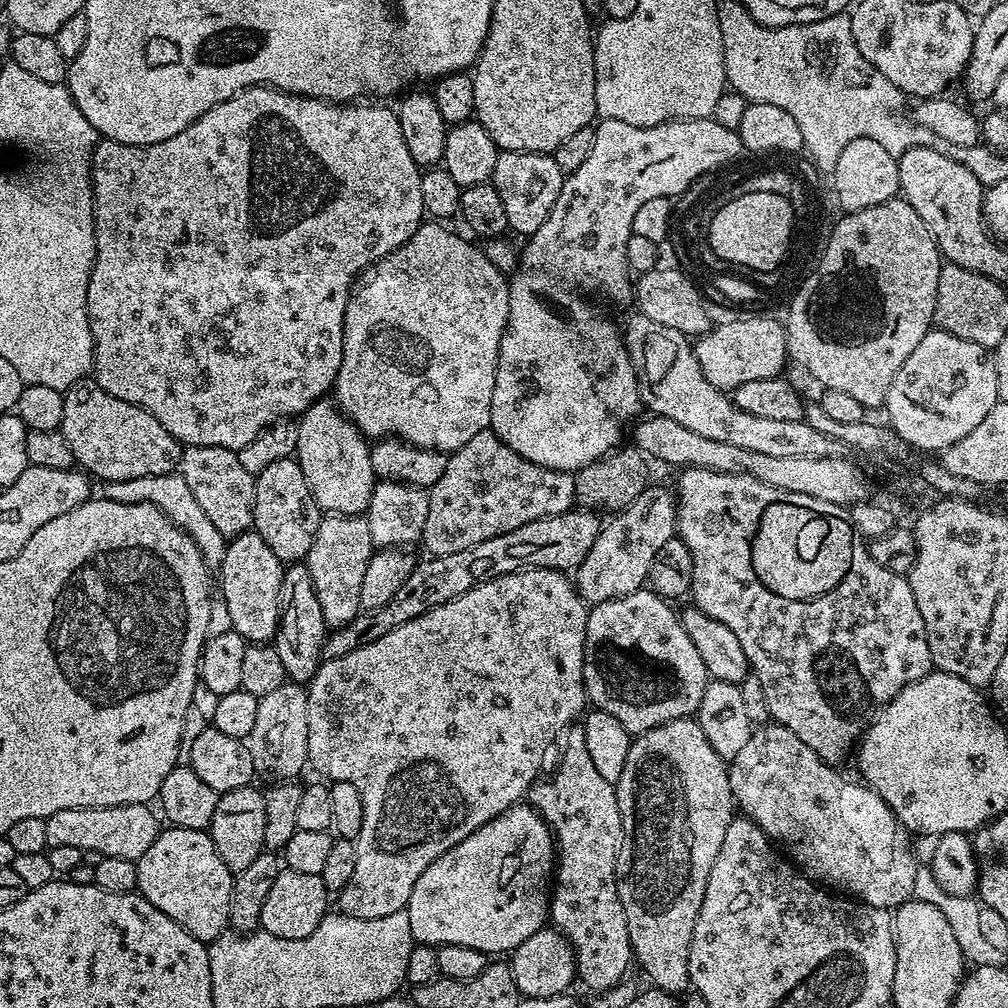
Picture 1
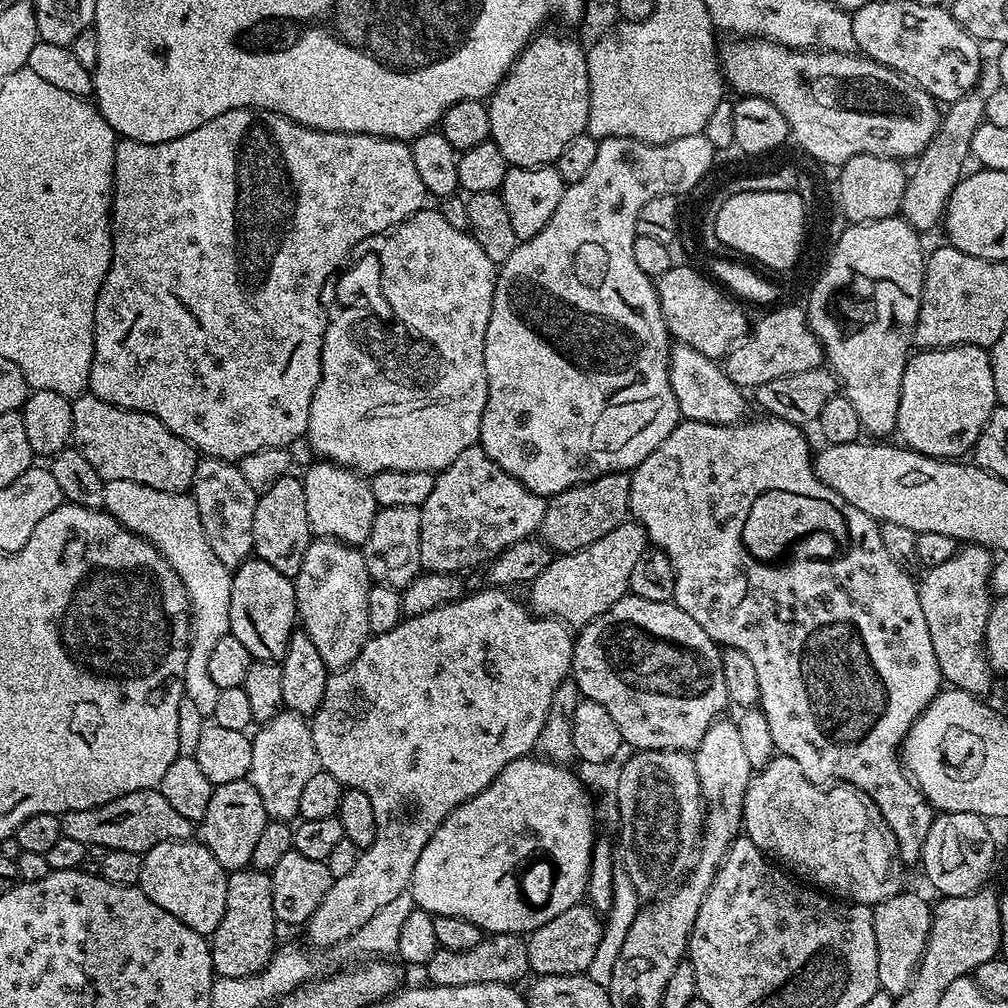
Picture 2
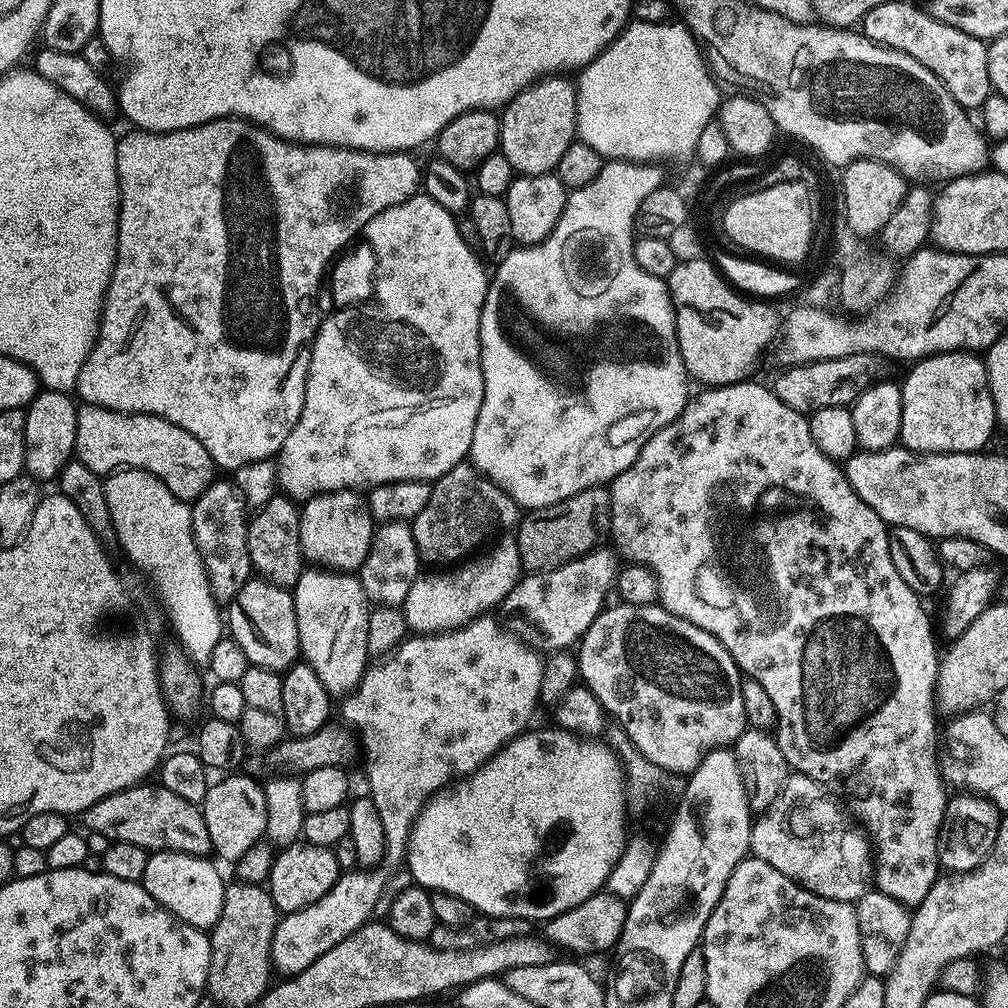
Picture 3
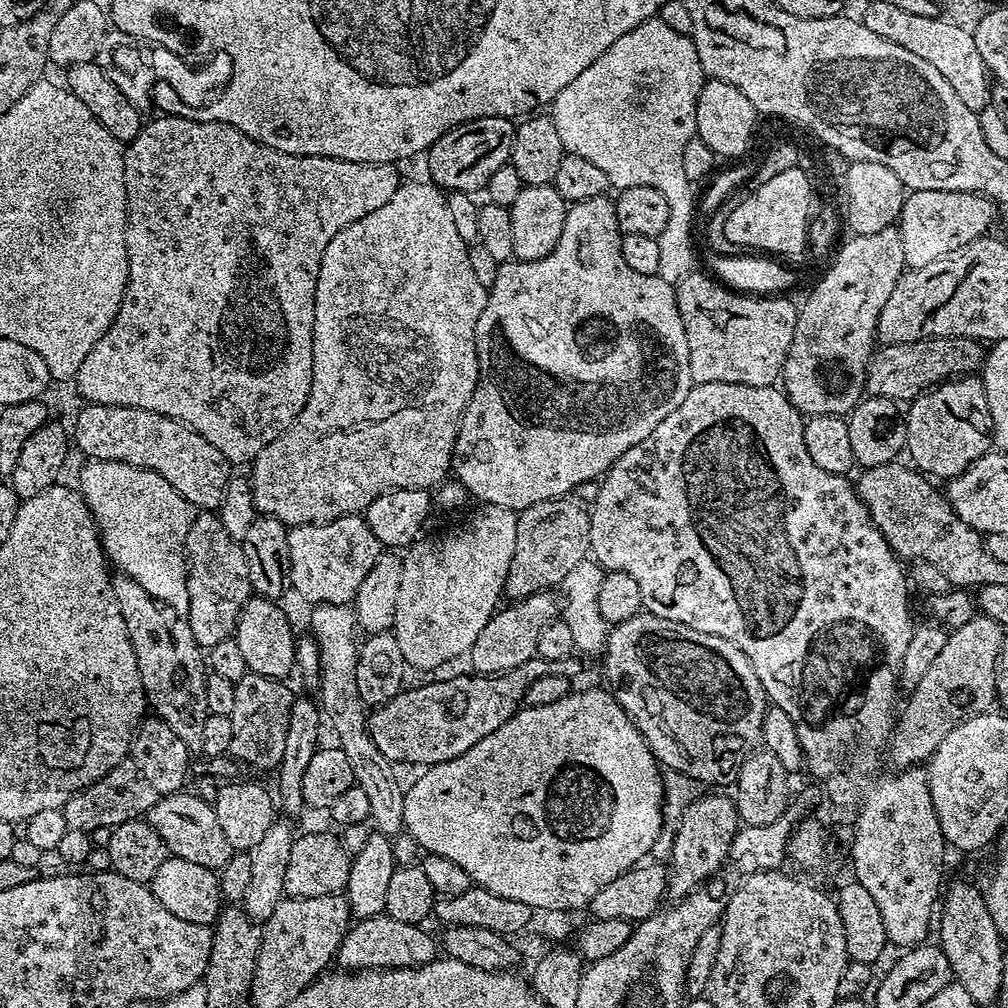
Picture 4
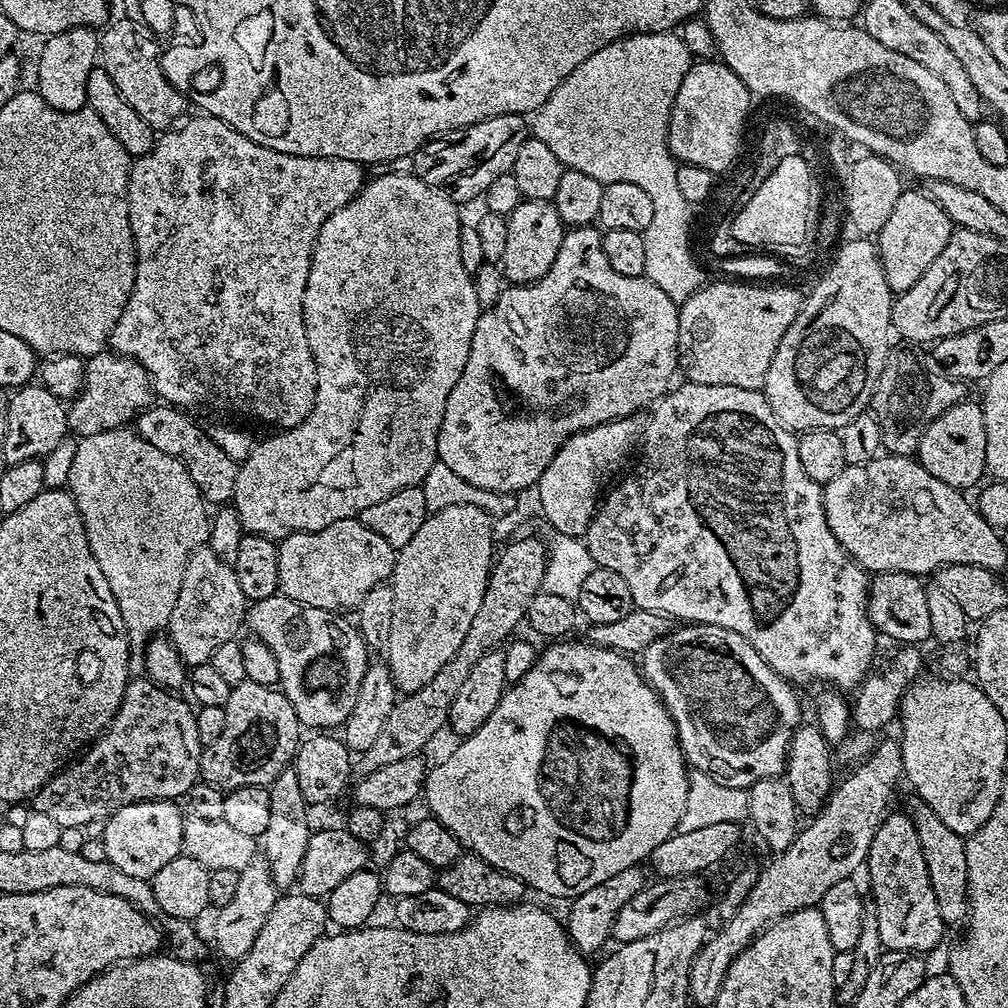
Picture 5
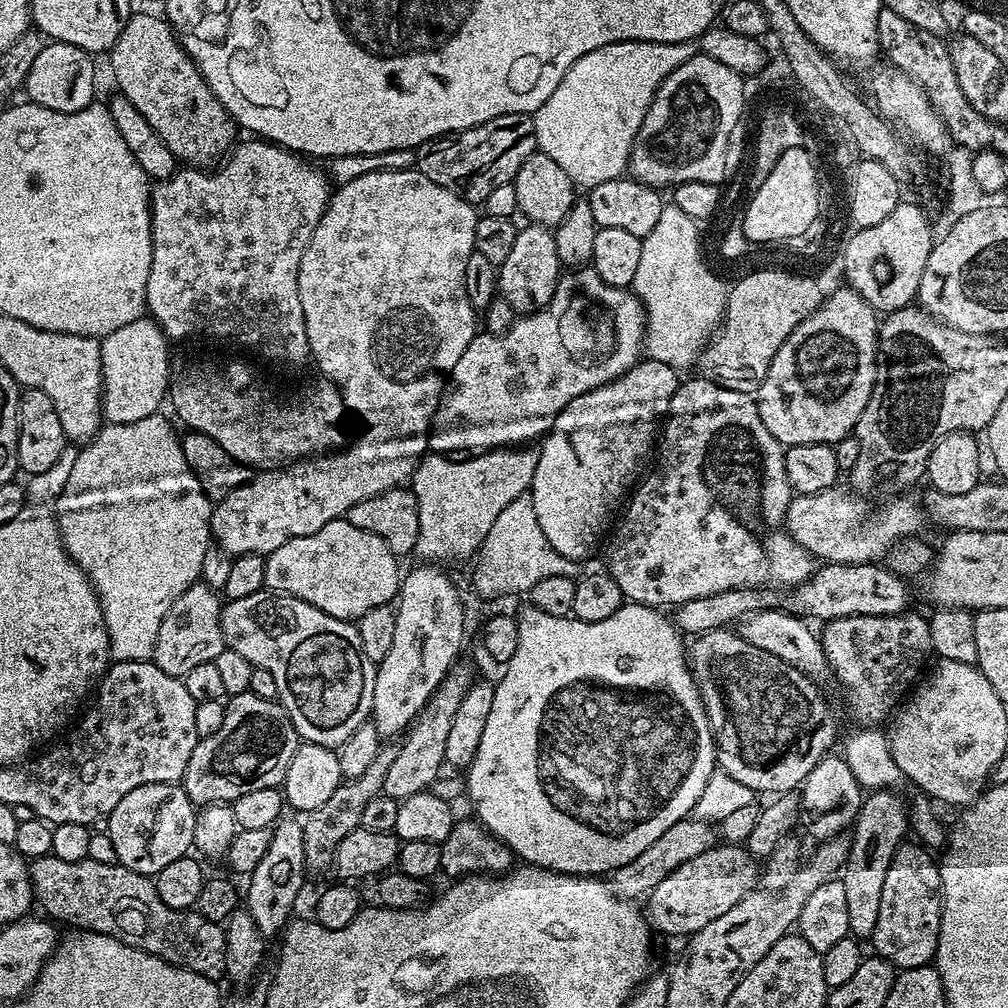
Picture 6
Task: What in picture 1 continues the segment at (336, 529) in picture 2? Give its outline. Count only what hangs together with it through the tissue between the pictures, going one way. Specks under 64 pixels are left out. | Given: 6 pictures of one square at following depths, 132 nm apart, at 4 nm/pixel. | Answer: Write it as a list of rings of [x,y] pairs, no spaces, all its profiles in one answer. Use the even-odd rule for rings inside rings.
[[[331,399],[315,400],[300,417],[296,424],[298,430],[298,446],[294,459],[300,463],[302,474],[306,474],[306,482],[316,499],[316,505],[328,514],[337,516],[358,516],[368,511],[370,494],[378,482],[374,474],[374,466],[370,466],[370,444],[363,432],[358,431],[352,423],[336,407]]]

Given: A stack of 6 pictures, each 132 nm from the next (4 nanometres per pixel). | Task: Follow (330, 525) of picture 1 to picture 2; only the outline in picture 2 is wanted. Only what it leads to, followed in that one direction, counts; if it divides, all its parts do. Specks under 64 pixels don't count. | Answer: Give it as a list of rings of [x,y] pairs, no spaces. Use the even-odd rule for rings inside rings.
[[[313,539],[312,545],[306,550],[306,558],[302,558],[302,570],[298,570],[294,583],[299,627],[308,635],[310,642],[314,642],[318,654],[322,654],[322,662],[326,662],[329,670],[339,670],[354,662],[362,646],[370,639],[366,618],[366,594],[372,588],[373,581],[366,570],[363,551],[340,540]]]

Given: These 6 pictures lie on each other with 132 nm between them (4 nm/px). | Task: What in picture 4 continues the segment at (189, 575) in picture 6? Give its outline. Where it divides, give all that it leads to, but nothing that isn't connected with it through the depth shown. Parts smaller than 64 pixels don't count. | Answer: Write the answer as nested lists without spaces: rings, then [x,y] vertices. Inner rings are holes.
[[[89,459],[88,465],[80,472],[80,484],[78,483],[78,491],[84,497],[84,501],[88,503],[88,509],[92,512],[92,517],[96,519],[96,530],[100,534],[100,545],[104,547],[104,555],[111,567],[117,573],[129,576],[138,582],[138,586],[142,586],[142,590],[146,590],[146,594],[150,594],[153,600],[160,601],[161,605],[167,606],[173,613],[184,614],[188,611],[188,566],[184,554],[184,543],[186,542],[186,534],[190,530],[194,519],[194,509],[191,504],[186,502],[186,498],[182,498],[182,494],[178,494],[178,490],[174,490],[174,486],[170,486],[170,482],[166,478],[162,478],[162,474],[151,472],[145,468],[138,466],[130,466],[126,462],[118,462],[117,460],[94,460]]]

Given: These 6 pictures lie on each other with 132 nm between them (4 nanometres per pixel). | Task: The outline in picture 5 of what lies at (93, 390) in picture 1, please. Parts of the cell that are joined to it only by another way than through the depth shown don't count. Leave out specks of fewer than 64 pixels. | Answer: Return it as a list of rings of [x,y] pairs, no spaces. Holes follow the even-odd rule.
[[[160,402],[135,418],[134,430],[146,438],[150,446],[158,446],[162,454],[170,454],[170,458],[178,458],[178,462],[186,466],[186,474],[194,478],[194,486],[198,486],[205,502],[212,506],[227,505],[234,494],[234,482],[238,482],[237,461],[232,460],[230,454],[226,454],[226,450],[215,444],[207,431],[203,427],[200,429],[188,416],[191,415],[187,411]]]

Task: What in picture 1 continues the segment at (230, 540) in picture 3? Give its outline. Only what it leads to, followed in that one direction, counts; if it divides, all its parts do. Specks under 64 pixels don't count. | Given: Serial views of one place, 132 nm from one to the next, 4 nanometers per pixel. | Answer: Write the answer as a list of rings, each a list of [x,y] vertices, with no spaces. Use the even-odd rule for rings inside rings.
[[[187,445],[180,454],[178,475],[186,478],[186,486],[190,486],[194,499],[202,505],[202,510],[206,510],[218,534],[231,538],[252,528],[256,477],[243,468],[242,462],[238,462],[233,449]]]

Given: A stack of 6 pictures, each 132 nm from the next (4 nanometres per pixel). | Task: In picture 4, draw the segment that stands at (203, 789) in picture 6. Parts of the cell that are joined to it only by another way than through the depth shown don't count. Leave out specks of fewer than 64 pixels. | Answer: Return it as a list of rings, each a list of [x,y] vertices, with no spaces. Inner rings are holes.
[[[250,671],[235,684],[231,755],[241,765],[249,764],[260,772],[279,769],[282,750],[286,750],[286,726],[290,722],[290,708],[294,699],[294,692],[286,685],[284,680],[275,680]]]

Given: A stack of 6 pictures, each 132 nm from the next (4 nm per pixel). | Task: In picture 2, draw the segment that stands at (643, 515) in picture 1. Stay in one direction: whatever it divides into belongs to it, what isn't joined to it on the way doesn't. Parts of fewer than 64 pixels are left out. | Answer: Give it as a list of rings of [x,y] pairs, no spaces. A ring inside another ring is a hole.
[[[629,518],[598,542],[577,552],[557,555],[550,566],[542,570],[542,574],[530,581],[529,588],[532,589],[526,600],[531,611],[538,616],[559,618],[572,630],[586,627],[594,617],[606,614],[606,610],[610,610],[614,602],[629,595],[631,570],[642,558],[649,544],[644,527]]]

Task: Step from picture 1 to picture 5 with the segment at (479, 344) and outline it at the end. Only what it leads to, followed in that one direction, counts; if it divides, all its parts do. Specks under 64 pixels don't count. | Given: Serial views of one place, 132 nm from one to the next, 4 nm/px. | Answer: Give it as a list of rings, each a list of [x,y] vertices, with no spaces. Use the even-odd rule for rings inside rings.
[[[386,173],[384,176],[373,175],[371,179],[365,183],[364,187],[350,202],[346,202],[346,206],[342,206],[342,210],[334,210],[334,214],[330,214],[330,218],[326,218],[326,222],[322,226],[322,230],[316,239],[316,245],[312,251],[312,261],[310,262],[310,278],[306,278],[306,294],[302,302],[302,310],[304,311],[304,321],[306,322],[306,338],[310,338],[310,350],[314,354],[314,362],[316,363],[316,373],[318,374],[318,386],[316,387],[316,397],[314,398],[314,406],[310,410],[310,414],[303,420],[297,428],[277,431],[276,436],[268,436],[264,441],[257,443],[255,447],[249,451],[246,459],[238,467],[238,482],[234,482],[234,494],[231,503],[236,509],[238,518],[242,522],[245,533],[254,536],[265,536],[277,542],[286,539],[290,534],[298,534],[299,532],[317,532],[318,530],[326,530],[326,526],[334,526],[334,522],[342,522],[359,517],[362,510],[366,510],[366,506],[374,506],[374,502],[382,502],[382,498],[390,498],[390,494],[398,494],[398,490],[406,490],[407,488],[415,488],[423,485],[426,474],[430,474],[430,466],[434,466],[438,462],[436,451],[438,450],[438,430],[442,426],[442,414],[446,410],[446,398],[450,398],[450,390],[454,390],[454,386],[458,383],[458,378],[462,378],[462,370],[466,366],[466,358],[470,354],[470,342],[474,338],[474,326],[480,317],[481,308],[478,304],[477,295],[475,294],[475,282],[473,273],[466,270],[466,266],[462,266],[460,255],[458,254],[458,246],[460,245],[460,229],[462,221],[460,221],[460,212],[457,201],[453,200],[448,193],[443,192],[440,188],[430,186],[426,182],[422,182],[416,175],[408,175],[406,173]]]

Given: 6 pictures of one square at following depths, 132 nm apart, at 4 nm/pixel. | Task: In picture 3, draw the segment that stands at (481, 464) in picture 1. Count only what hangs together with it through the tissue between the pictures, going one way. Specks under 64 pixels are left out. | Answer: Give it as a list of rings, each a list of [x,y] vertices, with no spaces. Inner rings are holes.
[[[465,462],[437,478],[426,506],[422,506],[420,513],[410,522],[410,527],[414,534],[414,546],[425,565],[452,566],[471,557],[487,536],[495,537],[501,530],[515,529],[521,516],[520,505],[480,475],[471,463]]]

